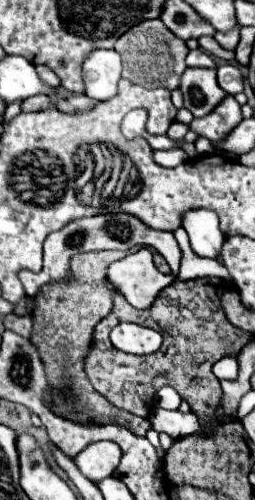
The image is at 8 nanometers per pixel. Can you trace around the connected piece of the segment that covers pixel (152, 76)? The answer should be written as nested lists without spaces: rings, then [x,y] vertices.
[[[142,20],[128,32],[124,32],[114,50],[122,56],[122,78],[146,88],[166,88],[174,90],[180,84],[180,76],[186,70],[186,54],[190,52],[184,40],[178,40],[162,20]]]

